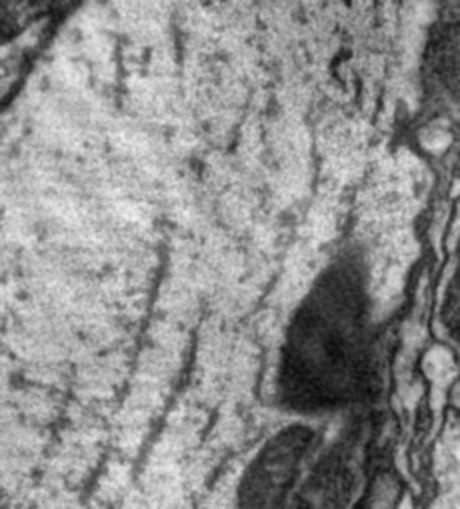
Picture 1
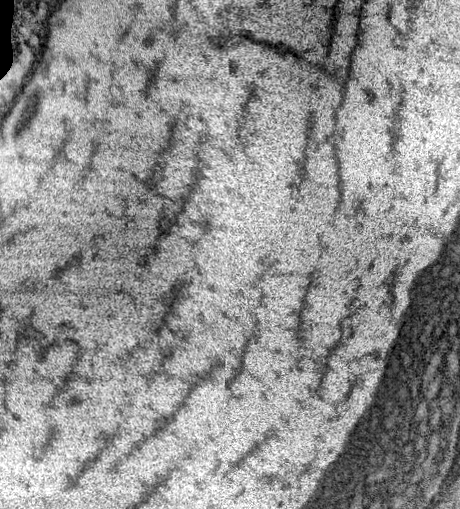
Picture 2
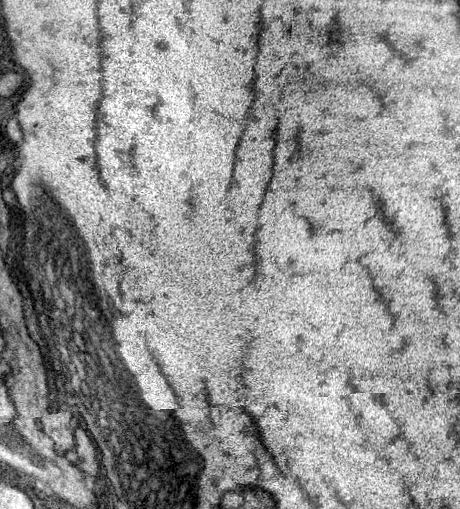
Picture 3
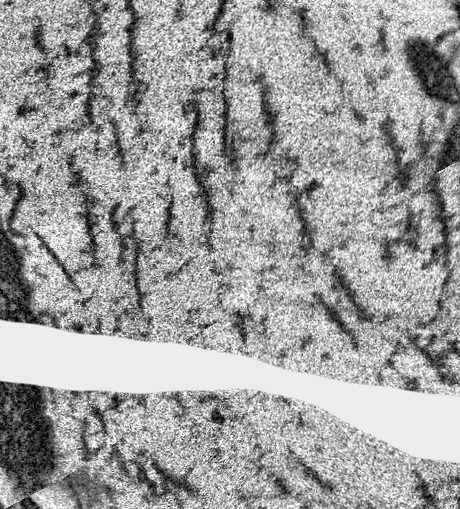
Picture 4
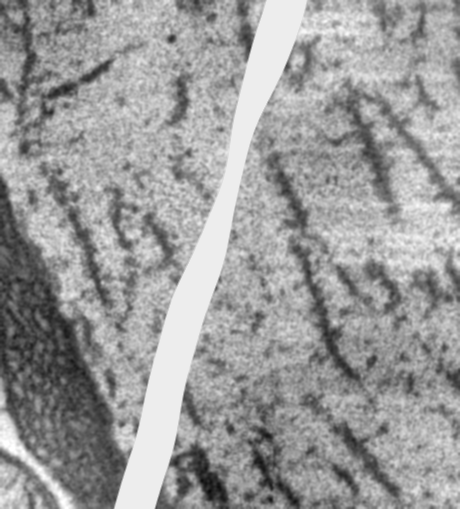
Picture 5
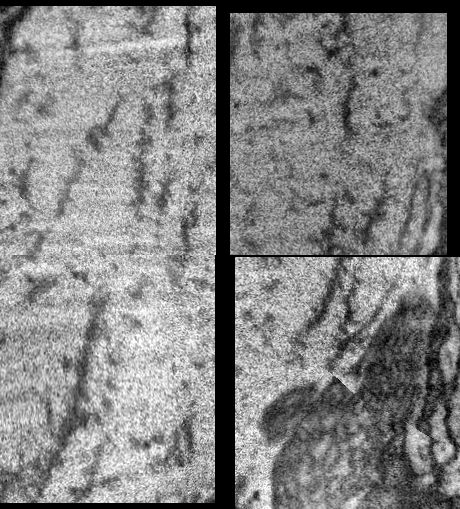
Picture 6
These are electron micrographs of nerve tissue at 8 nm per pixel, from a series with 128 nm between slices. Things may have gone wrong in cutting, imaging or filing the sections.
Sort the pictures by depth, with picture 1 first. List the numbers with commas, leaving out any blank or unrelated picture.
1, 6, 3, 2, 5, 4

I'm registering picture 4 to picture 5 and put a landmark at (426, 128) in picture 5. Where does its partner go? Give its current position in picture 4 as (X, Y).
(389, 127)

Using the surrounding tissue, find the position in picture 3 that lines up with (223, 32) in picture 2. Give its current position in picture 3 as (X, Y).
(297, 0)

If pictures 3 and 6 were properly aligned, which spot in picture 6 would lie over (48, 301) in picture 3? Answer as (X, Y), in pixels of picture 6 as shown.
(438, 334)

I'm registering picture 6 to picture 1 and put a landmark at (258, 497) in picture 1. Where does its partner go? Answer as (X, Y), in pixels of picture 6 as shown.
(258, 461)

